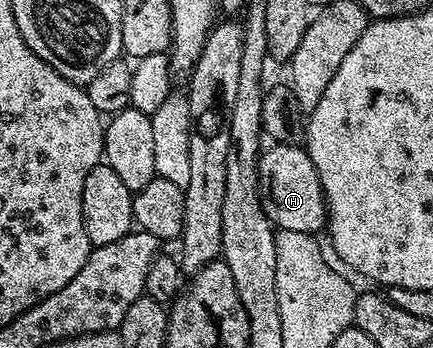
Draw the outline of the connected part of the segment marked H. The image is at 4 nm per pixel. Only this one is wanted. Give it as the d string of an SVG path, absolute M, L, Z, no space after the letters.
M273 144L262 149L257 160L257 180L263 212L277 230L316 235L327 226L325 193L311 156L301 144Z

